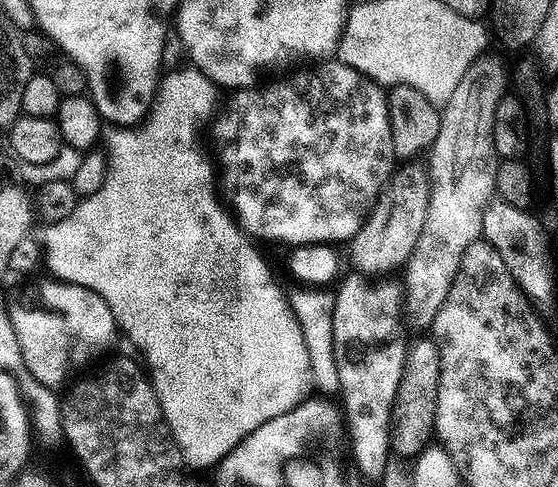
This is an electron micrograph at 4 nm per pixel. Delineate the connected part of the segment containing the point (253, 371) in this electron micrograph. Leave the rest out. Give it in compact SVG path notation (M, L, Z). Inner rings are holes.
M185 65L186 67L178 67L175 71L170 71L159 78L156 90L153 93L152 102L146 111L144 118L140 125L114 125L105 132L104 143L106 139L106 149L104 148L104 156L106 160L106 176L103 178L103 183L91 195L79 198L75 207L69 213L68 217L64 217L62 221L56 221L49 224L45 228L47 230L40 235L41 246L44 248L44 267L50 271L49 274L55 279L61 279L63 282L80 285L84 289L92 289L100 297L104 297L104 301L108 305L108 309L112 309L112 317L114 318L117 330L122 331L130 338L130 343L139 351L141 362L148 368L150 377L150 384L154 387L156 397L160 401L160 409L164 413L166 423L170 427L172 437L178 443L178 447L182 450L182 458L187 468L193 467L207 467L213 469L218 466L220 460L227 455L236 445L240 445L240 441L244 441L244 437L248 437L248 433L252 433L256 429L260 429L268 421L272 421L272 417L280 417L280 413L288 413L294 407L305 403L307 399L311 398L312 388L314 387L313 375L309 369L309 359L307 346L304 345L304 336L300 333L300 324L294 316L293 310L289 305L287 299L287 292L284 287L274 280L274 271L266 264L266 259L257 251L255 240L251 239L241 227L238 226L238 220L234 218L233 214L224 206L223 200L220 198L219 192L216 190L216 169L202 157L201 151L198 149L198 130L202 127L202 118L206 115L206 110L214 103L214 91L216 92L216 84L211 81L204 73L200 73L198 68L193 65Z

